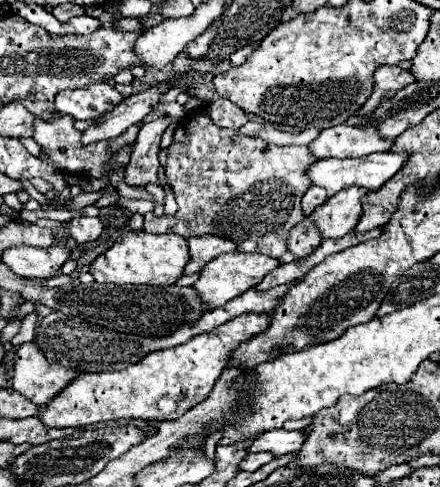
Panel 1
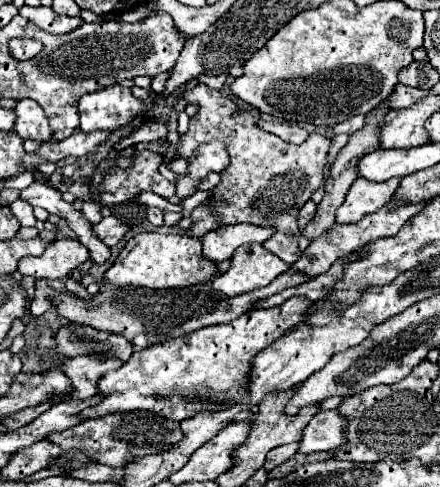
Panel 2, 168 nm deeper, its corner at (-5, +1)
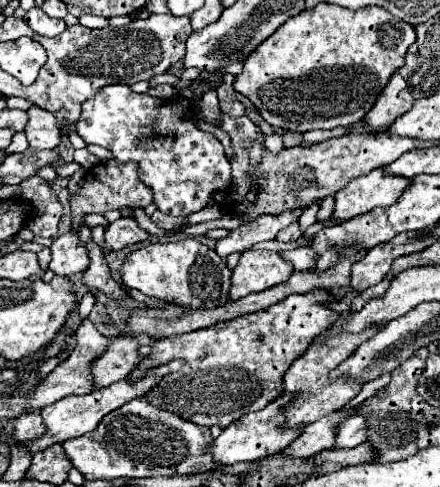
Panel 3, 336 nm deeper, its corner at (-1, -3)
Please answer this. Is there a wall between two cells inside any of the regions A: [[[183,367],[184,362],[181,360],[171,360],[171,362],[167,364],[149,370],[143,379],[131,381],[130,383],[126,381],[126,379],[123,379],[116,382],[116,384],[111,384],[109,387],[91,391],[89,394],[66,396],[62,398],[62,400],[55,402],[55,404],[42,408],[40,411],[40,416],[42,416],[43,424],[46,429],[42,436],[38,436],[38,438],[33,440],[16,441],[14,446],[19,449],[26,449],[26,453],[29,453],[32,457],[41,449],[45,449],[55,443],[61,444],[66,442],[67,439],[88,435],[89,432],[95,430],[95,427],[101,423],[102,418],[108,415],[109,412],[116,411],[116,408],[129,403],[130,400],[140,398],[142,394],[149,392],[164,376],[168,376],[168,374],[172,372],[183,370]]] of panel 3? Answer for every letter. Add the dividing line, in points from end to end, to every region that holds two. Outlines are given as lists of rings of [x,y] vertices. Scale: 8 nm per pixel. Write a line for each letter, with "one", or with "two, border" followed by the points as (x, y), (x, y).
A: one

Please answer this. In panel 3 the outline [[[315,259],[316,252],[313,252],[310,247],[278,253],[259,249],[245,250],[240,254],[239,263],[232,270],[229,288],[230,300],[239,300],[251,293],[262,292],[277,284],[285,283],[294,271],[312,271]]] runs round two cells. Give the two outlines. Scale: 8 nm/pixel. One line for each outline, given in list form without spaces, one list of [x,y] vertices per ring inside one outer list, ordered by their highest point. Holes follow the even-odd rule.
[[[310,247],[287,250],[278,254],[281,254],[285,262],[293,265],[294,271],[312,271],[314,268],[316,252],[313,252]]]
[[[245,250],[238,261],[230,278],[230,300],[285,283],[294,272],[293,265],[285,262],[281,254],[269,250]]]

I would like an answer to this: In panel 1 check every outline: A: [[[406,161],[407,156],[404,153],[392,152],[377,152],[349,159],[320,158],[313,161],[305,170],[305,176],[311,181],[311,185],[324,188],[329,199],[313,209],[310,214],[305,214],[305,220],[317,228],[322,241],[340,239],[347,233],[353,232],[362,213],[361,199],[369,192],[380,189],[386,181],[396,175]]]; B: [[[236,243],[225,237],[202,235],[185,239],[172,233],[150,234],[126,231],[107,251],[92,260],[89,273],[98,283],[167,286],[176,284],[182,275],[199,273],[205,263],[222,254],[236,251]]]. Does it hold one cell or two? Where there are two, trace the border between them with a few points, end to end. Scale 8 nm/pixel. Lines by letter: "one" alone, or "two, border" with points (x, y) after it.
A: two, border (369, 191), (366, 188), (353, 185), (329, 197)
B: two, border (187, 239), (188, 259), (183, 266), (183, 274)

